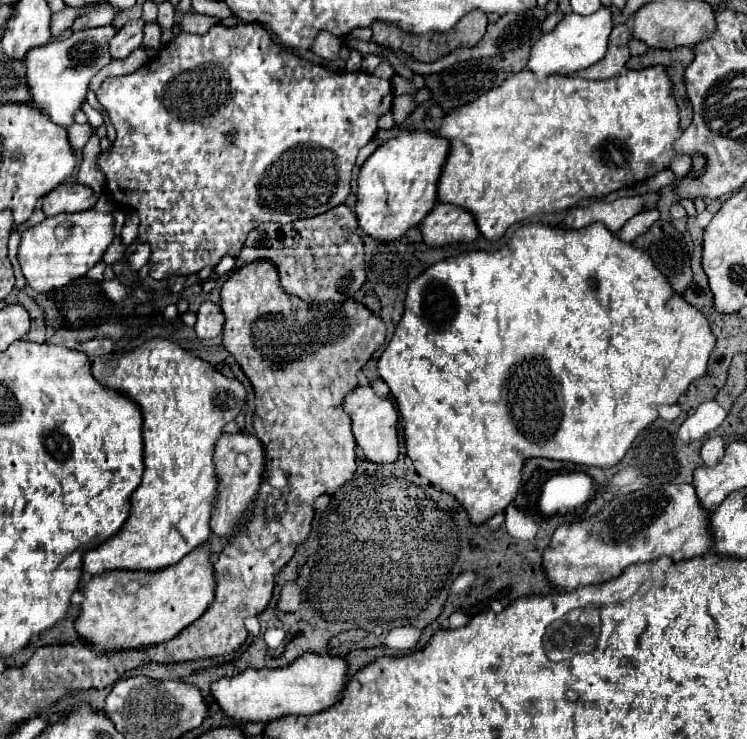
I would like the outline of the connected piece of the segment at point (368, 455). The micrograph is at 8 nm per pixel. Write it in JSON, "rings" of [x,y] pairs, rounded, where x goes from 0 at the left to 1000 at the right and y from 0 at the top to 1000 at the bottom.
{"rings":[[[478,524],[462,537],[462,556],[473,570],[473,589],[478,602],[483,605],[489,621],[499,627],[526,627],[534,616],[534,594],[531,594],[531,570],[534,562],[523,543],[510,540],[502,529],[491,524]]]}

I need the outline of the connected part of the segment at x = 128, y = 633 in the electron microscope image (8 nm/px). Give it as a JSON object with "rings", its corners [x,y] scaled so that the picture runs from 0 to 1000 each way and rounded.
{"rings":[[[280,735],[264,740],[264,746],[256,746],[240,762],[226,765],[216,773],[143,773],[122,781],[122,786],[108,794],[111,816],[106,835],[100,838],[100,854],[111,867],[130,876],[135,884],[194,878],[202,873],[224,870],[248,846],[258,843],[266,832],[274,829],[274,824],[285,813],[285,794],[288,778],[280,762]]]}

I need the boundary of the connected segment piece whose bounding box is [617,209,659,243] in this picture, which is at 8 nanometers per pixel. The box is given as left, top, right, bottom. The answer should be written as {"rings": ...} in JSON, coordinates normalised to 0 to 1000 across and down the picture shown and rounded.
{"rings":[[[874,283],[874,286],[861,286],[855,291],[850,291],[847,296],[842,296],[837,302],[837,307],[826,315],[826,321],[837,329],[847,329],[855,318],[861,318],[877,299],[882,296],[882,286]]]}

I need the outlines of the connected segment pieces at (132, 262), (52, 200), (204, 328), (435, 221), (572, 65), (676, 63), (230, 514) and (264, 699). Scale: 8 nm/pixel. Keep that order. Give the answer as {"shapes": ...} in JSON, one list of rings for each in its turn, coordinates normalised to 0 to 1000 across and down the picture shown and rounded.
{"shapes":[[[[186,329],[186,332],[181,334],[181,340],[178,340],[178,342],[173,345],[173,350],[170,350],[173,364],[175,364],[178,369],[183,369],[183,367],[199,353],[199,342],[202,342],[199,332],[197,332],[197,329]]],[[[90,248],[74,253],[68,261],[58,269],[58,288],[60,294],[71,294],[79,288],[106,288],[116,286],[130,275],[130,267],[124,264],[122,253],[106,250],[106,248]]],[[[274,407],[274,410],[266,415],[266,424],[264,424],[261,451],[264,451],[266,459],[293,456],[293,453],[299,451],[299,437],[301,437],[301,429],[299,429],[296,415],[288,413],[288,410]]],[[[585,275],[582,283],[566,296],[564,318],[572,332],[593,334],[604,329],[633,329],[641,321],[641,310],[628,286]]],[[[805,9],[794,20],[778,23],[772,18],[756,20],[740,42],[724,47],[714,64],[705,83],[705,93],[719,101],[719,107],[732,107],[735,101],[767,101],[778,93],[786,93],[788,88],[807,80],[813,72],[813,50],[821,37],[821,20],[813,9]]],[[[904,64],[904,66],[869,66],[863,74],[845,77],[839,83],[839,93],[863,93],[869,88],[888,88],[896,107],[898,107],[898,123],[904,131],[904,139],[909,145],[909,158],[912,158],[912,177],[917,177],[925,166],[925,139],[917,126],[917,112],[914,112],[914,96],[917,91],[928,83],[928,66],[925,64]]],[[[315,586],[315,589],[296,589],[288,599],[288,613],[285,613],[285,627],[288,627],[288,640],[290,640],[290,673],[288,683],[282,691],[282,719],[293,727],[299,724],[312,724],[317,716],[320,700],[331,691],[331,686],[344,675],[347,654],[349,654],[349,637],[352,637],[352,608],[349,597],[344,591],[328,589],[328,586]]],[[[406,884],[376,905],[328,905],[317,916],[301,916],[282,927],[285,943],[304,970],[317,978],[360,978],[384,968],[422,968],[446,957],[467,922],[467,897],[456,886]]]]}

